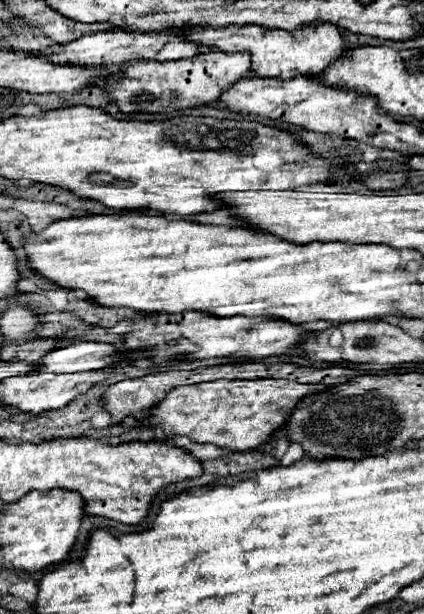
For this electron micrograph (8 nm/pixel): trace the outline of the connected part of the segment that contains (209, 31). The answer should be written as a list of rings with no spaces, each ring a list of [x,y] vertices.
[[[319,22],[319,24],[309,24],[299,30],[287,32],[287,30],[277,30],[277,28],[265,28],[257,24],[245,24],[245,26],[221,26],[221,28],[195,28],[187,30],[185,36],[189,40],[195,40],[203,46],[217,46],[223,52],[251,52],[251,70],[257,72],[259,76],[269,76],[269,78],[279,78],[279,80],[291,80],[295,76],[321,76],[321,72],[333,64],[337,58],[345,56],[347,52],[347,40],[343,32],[331,22]]]

